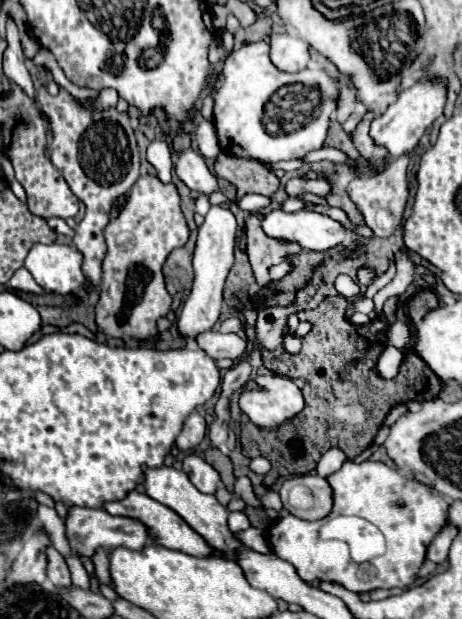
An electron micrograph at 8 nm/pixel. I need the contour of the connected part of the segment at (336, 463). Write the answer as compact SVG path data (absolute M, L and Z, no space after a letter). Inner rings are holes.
M330 448L330 450L320 458L320 462L318 462L318 466L316 466L316 472L324 478L324 476L336 472L344 462L346 462L346 454L344 454L340 448Z

